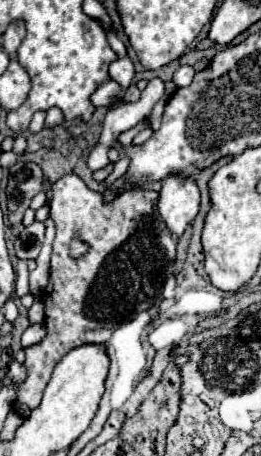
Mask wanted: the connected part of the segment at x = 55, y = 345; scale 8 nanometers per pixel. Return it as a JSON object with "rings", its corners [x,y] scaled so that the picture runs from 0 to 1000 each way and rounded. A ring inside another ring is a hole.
{"rings":[[[287,379],[241,384],[226,397],[203,401],[203,441],[195,441],[195,476],[211,485],[218,511],[203,529],[203,559],[195,559],[195,599],[188,625],[165,643],[172,664],[172,721],[180,739],[96,765],[96,805],[111,814],[103,836],[73,849],[65,879],[96,884],[111,897],[134,897],[157,884],[157,866],[172,844],[195,831],[203,805],[272,770],[326,752],[410,752],[433,721],[464,708],[487,708],[525,686],[579,678],[625,638],[632,616],[663,603],[663,572],[670,572],[670,520],[640,502],[617,471],[594,471],[609,423],[563,414],[487,414],[448,423],[418,445],[402,445],[402,428],[379,419],[349,419],[318,393]],[[280,524],[310,524],[341,537],[341,550],[318,564],[272,564],[264,537]]]}

